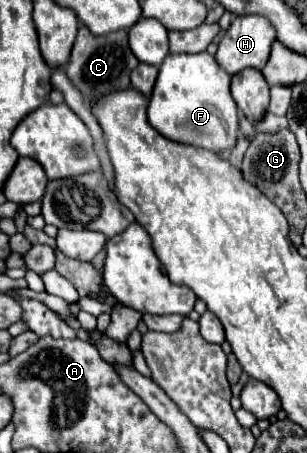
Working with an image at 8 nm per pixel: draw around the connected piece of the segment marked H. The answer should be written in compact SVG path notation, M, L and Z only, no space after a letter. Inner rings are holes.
M236 16L218 44L218 66L236 76L246 68L262 70L268 62L272 40L276 40L274 26L262 16Z

